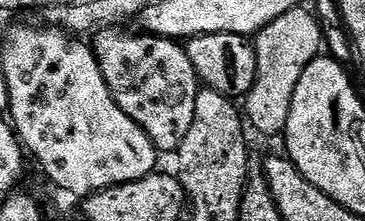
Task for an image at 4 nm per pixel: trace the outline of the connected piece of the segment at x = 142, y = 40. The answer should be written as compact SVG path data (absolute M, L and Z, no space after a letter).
M120 26L101 28L94 36L96 61L104 75L106 86L116 99L116 105L147 134L157 153L175 153L182 146L182 138L186 138L186 133L194 122L194 102L198 91L196 71L188 57L188 49L183 43L170 40L167 36L141 34L139 31L123 32L122 29Z

